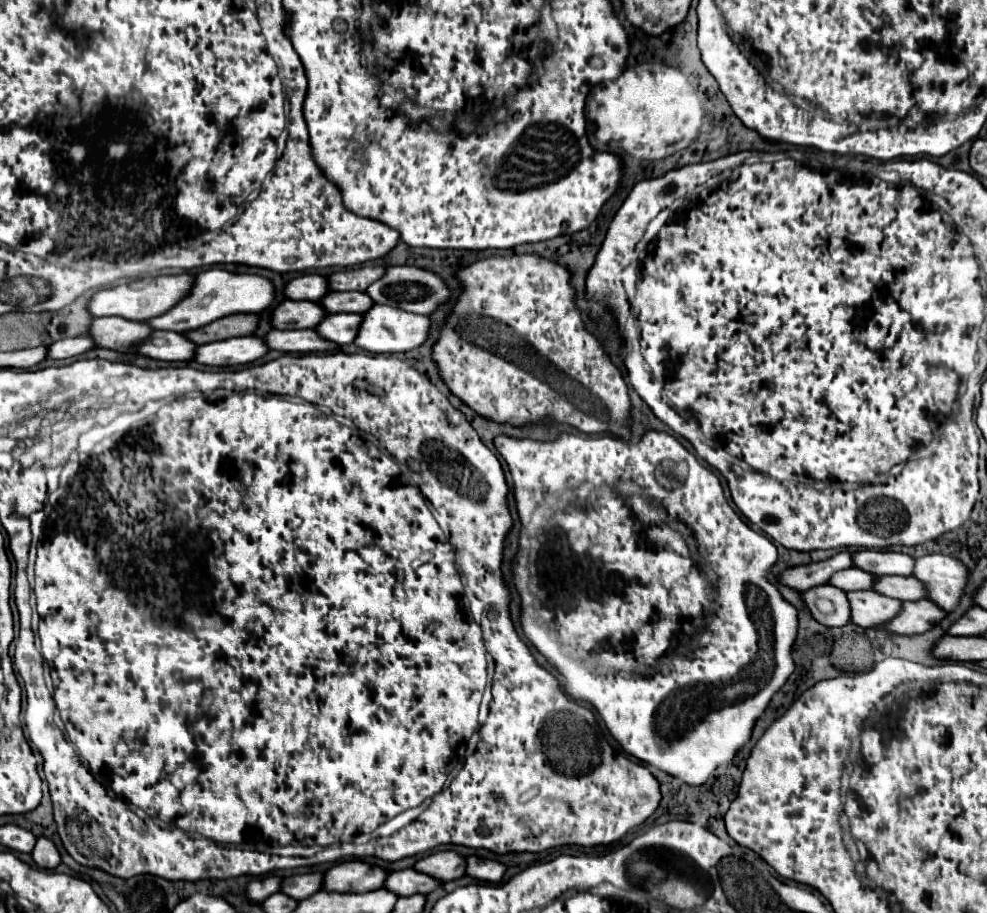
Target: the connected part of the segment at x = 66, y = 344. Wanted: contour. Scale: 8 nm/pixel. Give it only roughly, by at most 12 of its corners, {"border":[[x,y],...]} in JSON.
{"border":[[89,335],[49,345],[47,359],[67,359],[93,349]]}

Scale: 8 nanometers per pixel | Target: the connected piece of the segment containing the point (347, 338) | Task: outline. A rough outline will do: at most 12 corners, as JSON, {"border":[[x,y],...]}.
{"border":[[327,315],[315,331],[335,345],[353,343],[361,317]]}

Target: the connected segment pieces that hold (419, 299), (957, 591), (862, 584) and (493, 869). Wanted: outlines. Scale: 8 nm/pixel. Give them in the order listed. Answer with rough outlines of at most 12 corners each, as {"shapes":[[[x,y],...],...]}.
{"shapes":[[[387,267],[365,293],[373,303],[429,315],[449,299],[435,273]],[[947,555],[915,559],[929,601],[953,611],[967,569]],[[857,567],[835,573],[829,585],[843,591],[871,589],[875,577]],[[467,857],[465,875],[499,883],[505,865],[491,859]]]}

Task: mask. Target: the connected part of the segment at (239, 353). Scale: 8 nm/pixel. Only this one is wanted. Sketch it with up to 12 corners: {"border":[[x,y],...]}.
{"border":[[261,337],[199,345],[193,361],[209,367],[253,363],[267,353]]}

